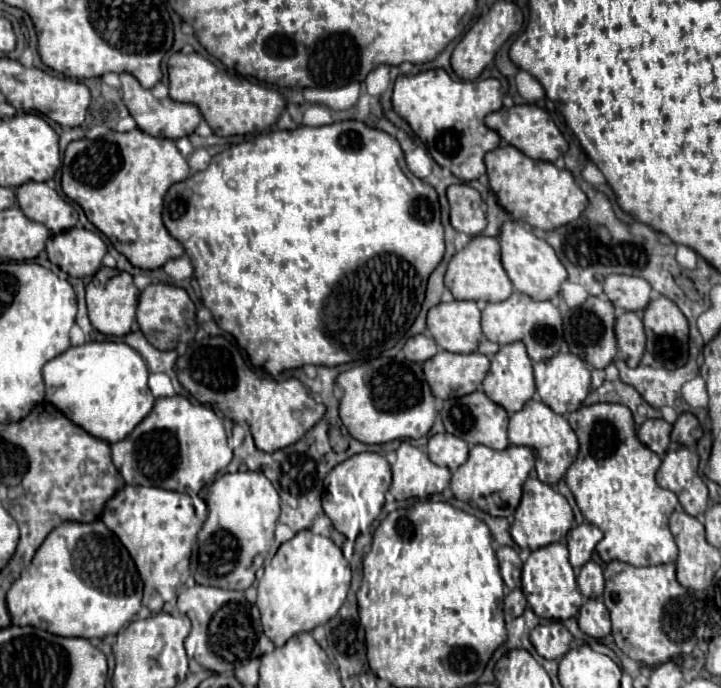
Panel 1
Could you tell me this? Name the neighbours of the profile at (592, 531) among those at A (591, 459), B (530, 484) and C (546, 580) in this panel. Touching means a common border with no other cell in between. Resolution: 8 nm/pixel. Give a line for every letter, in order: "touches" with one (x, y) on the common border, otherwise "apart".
A: touches (600, 531)
B: touches (568, 531)
C: touches (568, 556)

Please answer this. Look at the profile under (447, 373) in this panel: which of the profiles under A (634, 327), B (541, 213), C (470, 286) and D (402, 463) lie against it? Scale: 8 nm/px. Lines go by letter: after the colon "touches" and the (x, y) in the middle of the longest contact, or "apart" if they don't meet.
A: apart
B: apart
C: apart
D: apart

